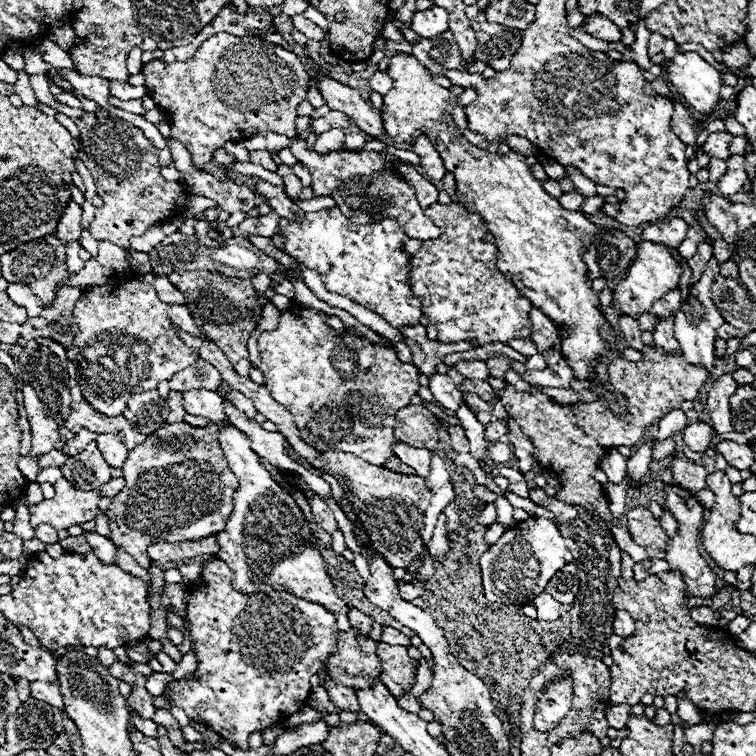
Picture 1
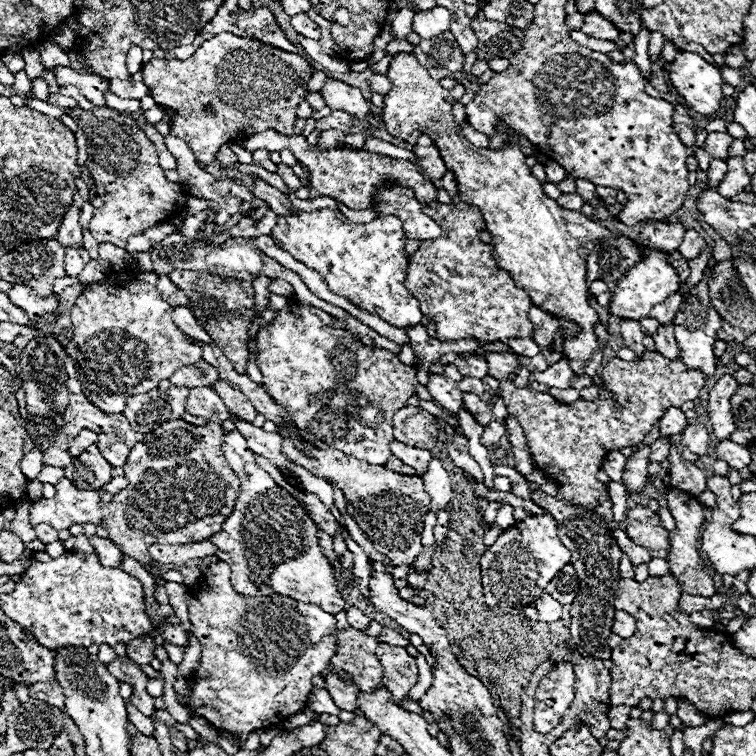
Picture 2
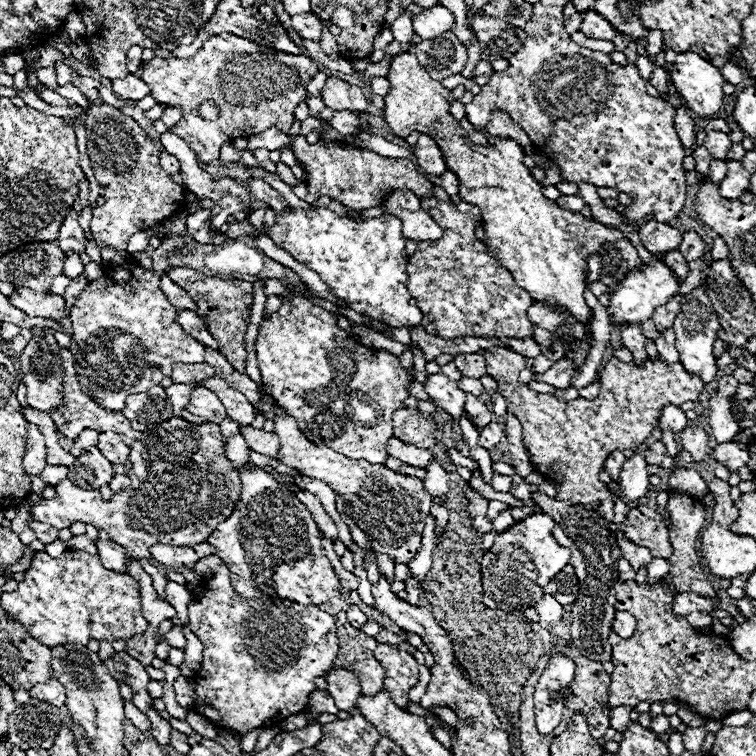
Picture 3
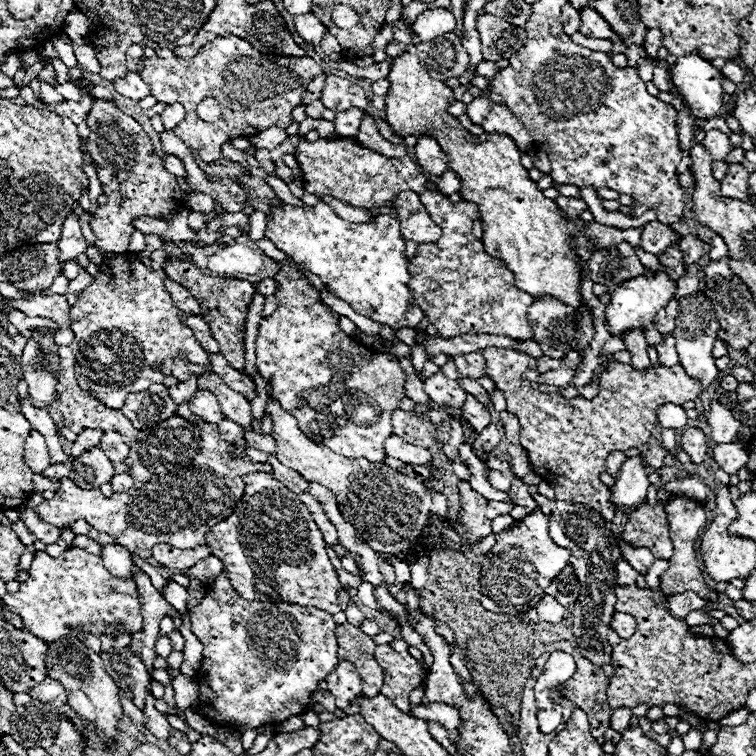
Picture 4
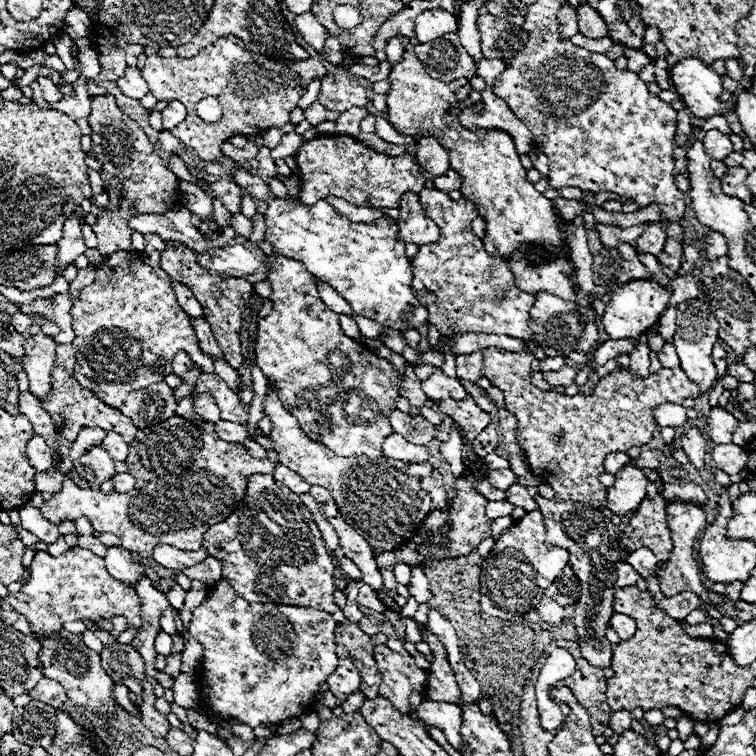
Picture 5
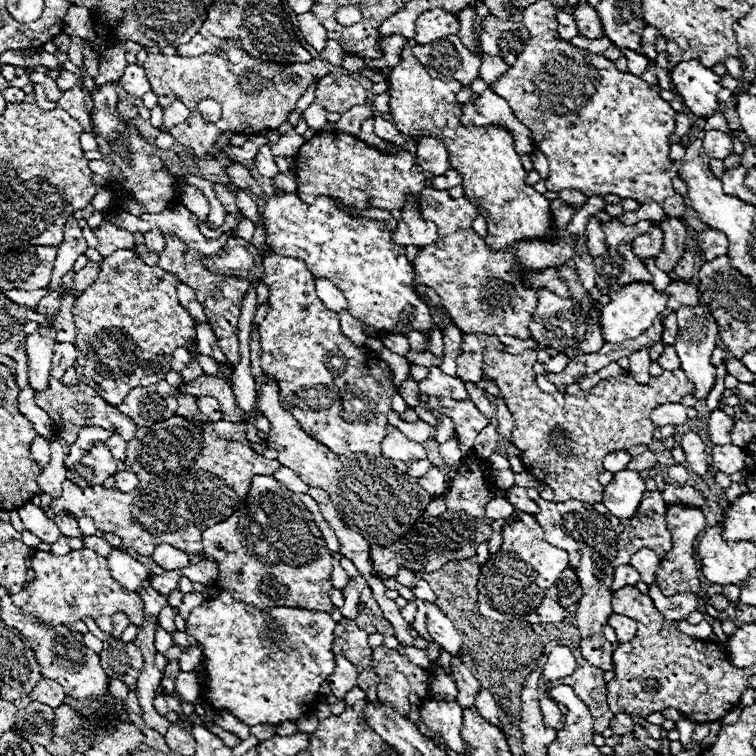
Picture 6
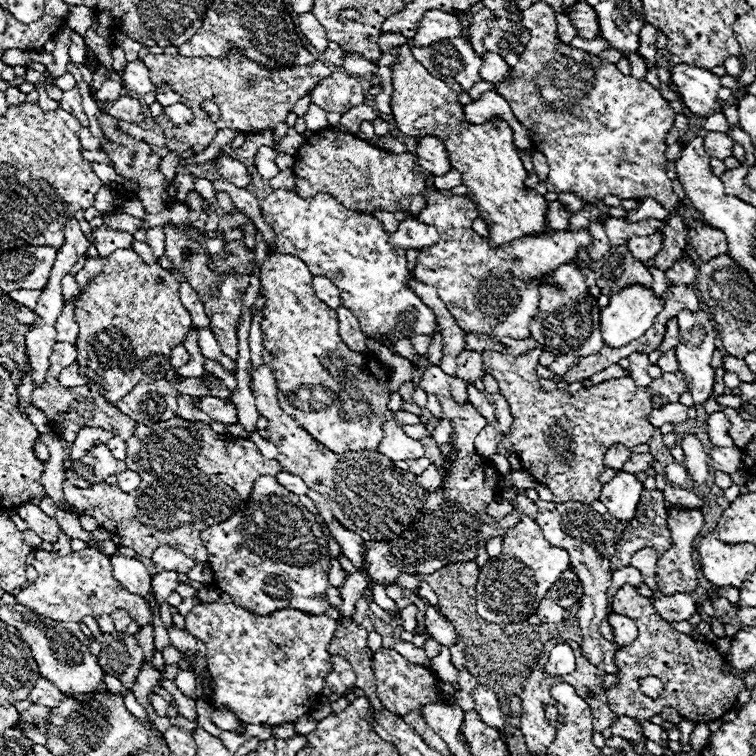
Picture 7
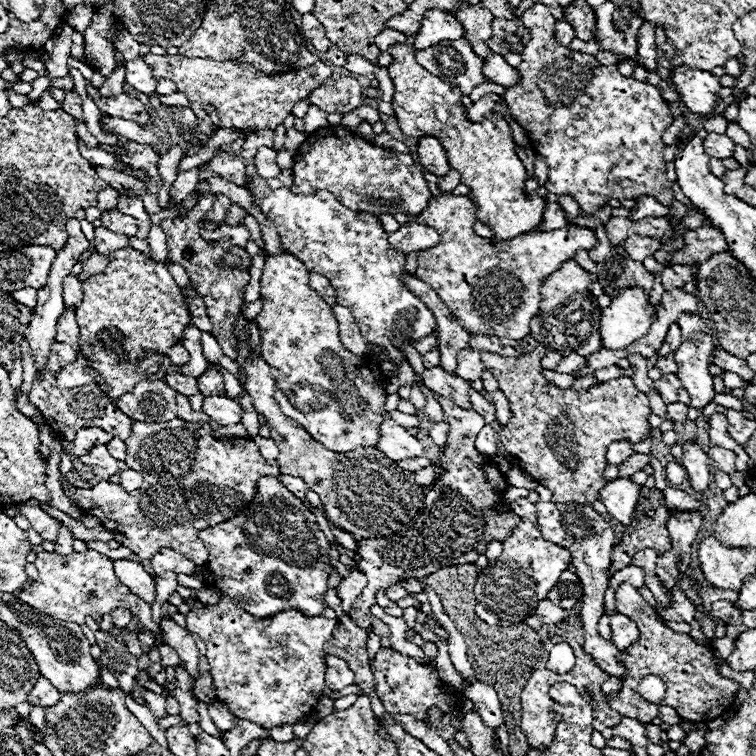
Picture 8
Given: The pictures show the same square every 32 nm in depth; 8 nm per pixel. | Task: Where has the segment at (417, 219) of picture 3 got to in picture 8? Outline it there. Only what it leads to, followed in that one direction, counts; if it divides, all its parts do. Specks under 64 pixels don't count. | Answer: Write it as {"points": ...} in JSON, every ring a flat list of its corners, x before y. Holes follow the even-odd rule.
{"points":[[410,222,408,226,400,226,400,230,390,234,388,238,390,238,390,244,400,252,404,252,406,256,410,252,422,252,426,248,432,248,434,244,440,242,440,234,434,228,422,226,416,222]]}

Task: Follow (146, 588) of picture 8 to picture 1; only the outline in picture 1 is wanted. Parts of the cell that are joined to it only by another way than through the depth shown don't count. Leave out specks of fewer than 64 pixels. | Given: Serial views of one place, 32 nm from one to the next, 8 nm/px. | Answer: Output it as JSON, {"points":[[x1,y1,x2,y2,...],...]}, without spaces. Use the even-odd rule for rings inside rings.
{"points":[[84,532,88,544,92,546,94,554,104,562,104,564,116,564,116,546,110,538,104,538,96,532]]}

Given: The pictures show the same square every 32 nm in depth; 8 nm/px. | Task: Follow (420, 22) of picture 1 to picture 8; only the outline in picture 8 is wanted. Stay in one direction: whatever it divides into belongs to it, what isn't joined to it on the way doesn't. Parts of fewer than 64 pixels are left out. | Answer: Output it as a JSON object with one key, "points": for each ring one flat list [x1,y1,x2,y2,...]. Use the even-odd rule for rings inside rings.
{"points":[[432,8,424,14,422,26,420,26,416,40,414,40,414,48,426,50,430,46,440,44,442,40,458,40,458,38,462,38,460,22,452,14]]}

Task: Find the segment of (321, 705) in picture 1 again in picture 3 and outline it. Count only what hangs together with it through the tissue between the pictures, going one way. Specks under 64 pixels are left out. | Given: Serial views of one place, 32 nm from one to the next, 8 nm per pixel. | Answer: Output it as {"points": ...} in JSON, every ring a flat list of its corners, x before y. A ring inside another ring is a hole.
{"points":[[316,689,310,694,309,698,307,709,311,713,330,713,336,715,339,711,336,708,334,699,327,690]]}

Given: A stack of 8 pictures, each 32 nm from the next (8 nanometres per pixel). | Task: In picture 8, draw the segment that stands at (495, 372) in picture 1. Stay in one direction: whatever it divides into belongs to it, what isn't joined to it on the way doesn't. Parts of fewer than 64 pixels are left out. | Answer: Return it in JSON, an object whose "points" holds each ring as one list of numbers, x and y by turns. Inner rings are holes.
{"points":[[538,346,534,352,520,358,502,358,490,352,482,352,482,362,496,376,512,412,510,422,502,430,498,430,500,444,512,458,518,460,518,466,528,476,532,476,538,484,546,486,552,492,552,502,578,502,592,506,600,498,600,490,608,484,608,480,604,478,608,446,616,440,630,440,632,444,636,444,652,432,652,426,648,424,650,402,640,390,636,390,632,378,628,376,612,378,588,392,558,388,542,376,542,356,546,352,548,350,544,346],[664,374,660,380,654,382,654,388,664,398,664,402,670,404,670,402,678,400,676,396,678,396,678,390,682,388,682,382,676,374]]}

